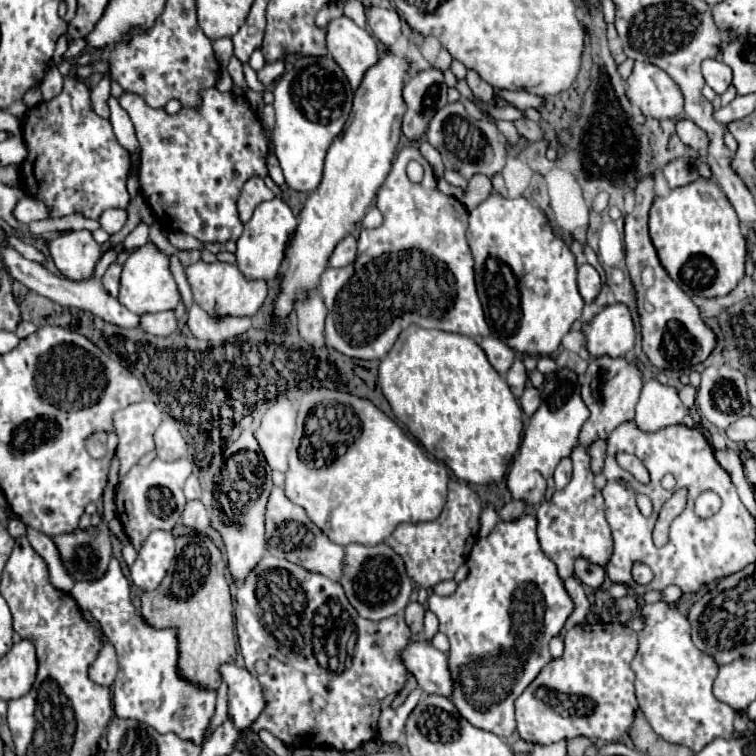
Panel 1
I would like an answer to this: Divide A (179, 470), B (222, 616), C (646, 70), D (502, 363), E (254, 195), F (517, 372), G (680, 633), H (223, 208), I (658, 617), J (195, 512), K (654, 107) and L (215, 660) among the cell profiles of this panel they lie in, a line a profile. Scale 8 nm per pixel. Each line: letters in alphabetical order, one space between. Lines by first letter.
A
B L
C K
D
E
F
G I
H
J

